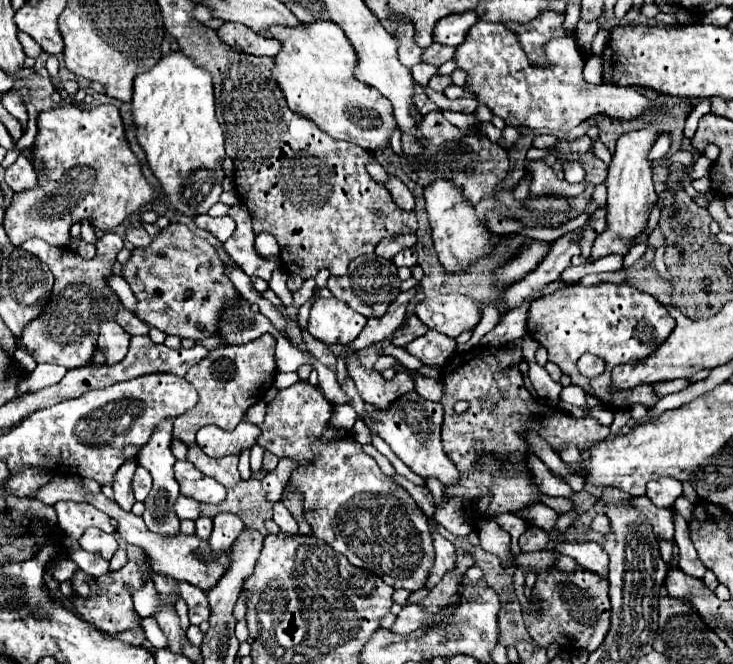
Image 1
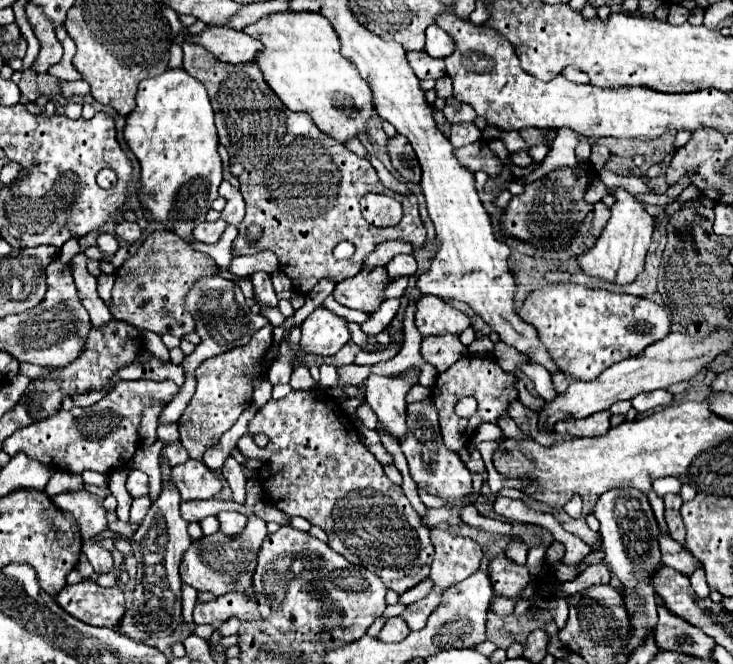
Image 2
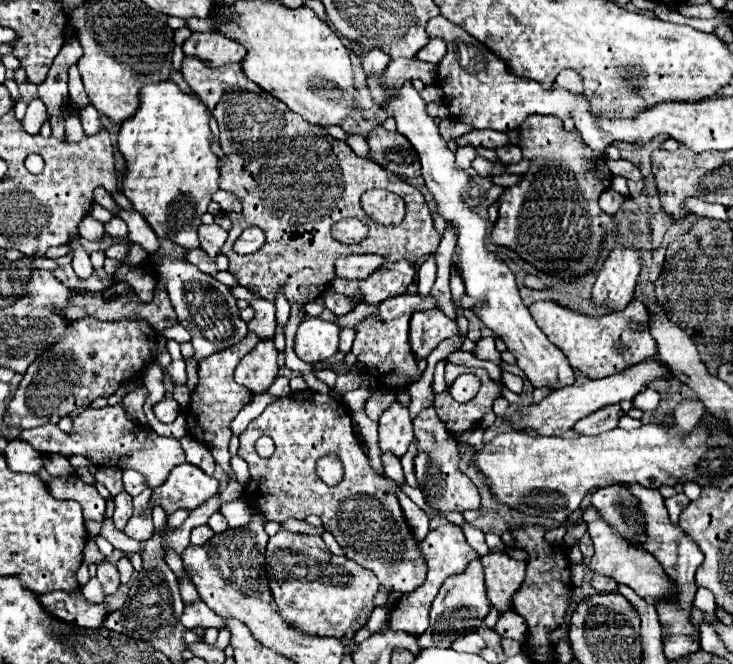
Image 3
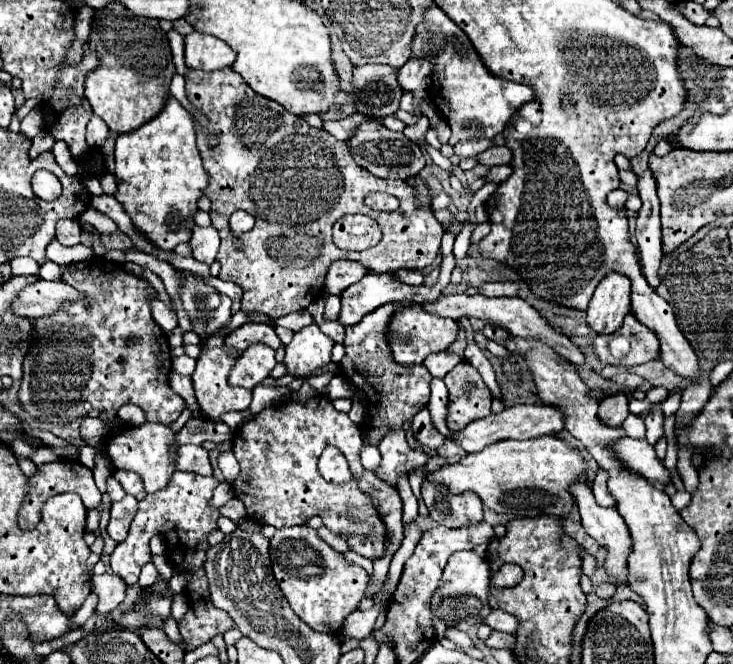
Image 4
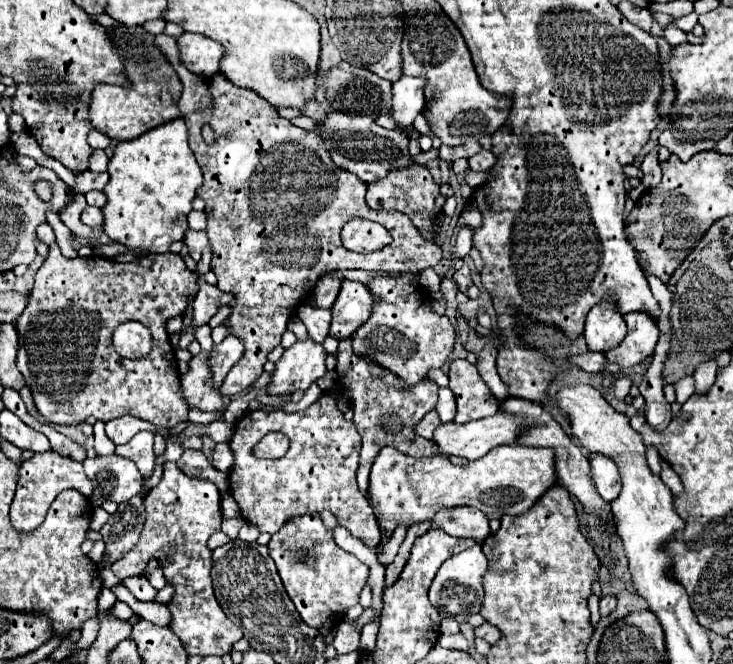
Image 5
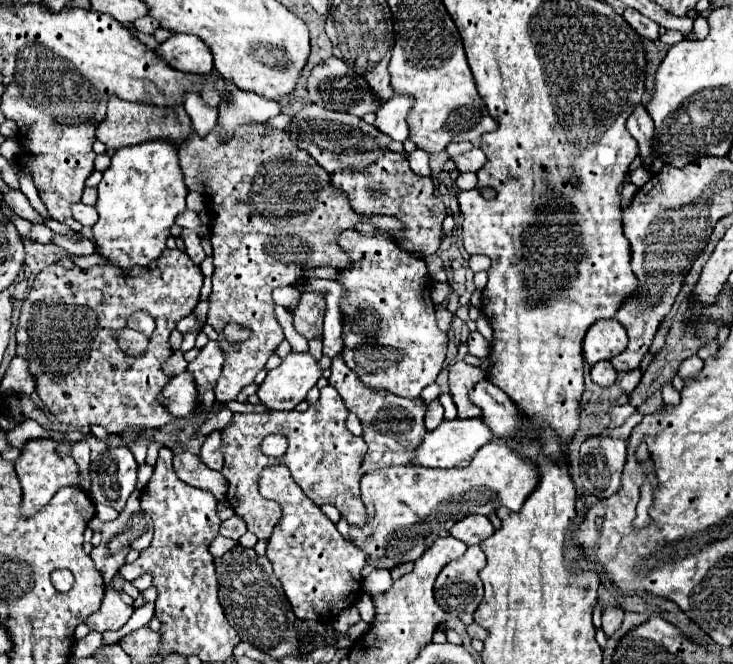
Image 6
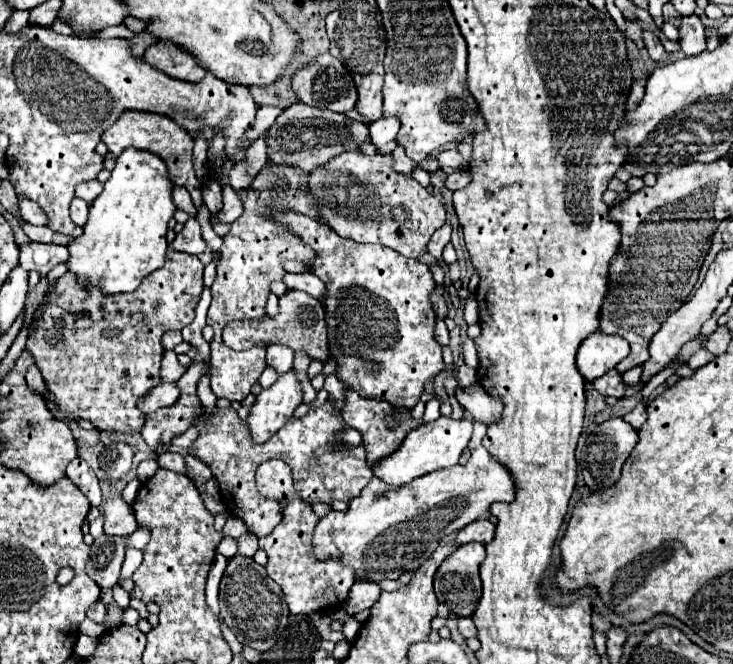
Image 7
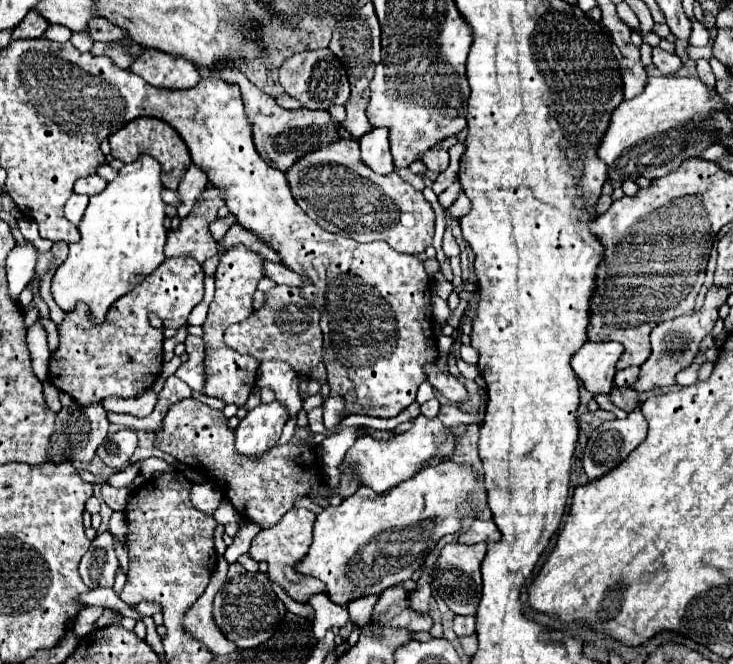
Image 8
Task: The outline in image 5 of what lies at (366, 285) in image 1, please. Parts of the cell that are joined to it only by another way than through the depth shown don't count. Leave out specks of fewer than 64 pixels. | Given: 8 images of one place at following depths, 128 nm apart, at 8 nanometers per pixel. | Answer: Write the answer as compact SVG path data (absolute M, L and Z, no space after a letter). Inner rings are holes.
M300 306L300 310L296 312L298 312L298 318L306 324L310 338L322 344L330 328L330 310L320 310L314 306Z

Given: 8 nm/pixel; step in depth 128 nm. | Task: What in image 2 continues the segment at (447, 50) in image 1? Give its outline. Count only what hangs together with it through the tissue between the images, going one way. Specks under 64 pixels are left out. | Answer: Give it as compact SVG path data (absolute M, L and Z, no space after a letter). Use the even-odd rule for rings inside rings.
M424 50L420 52L406 52L406 60L408 64L412 66L414 74L424 80L424 78L432 78L432 80L438 80L446 74L444 70L444 60L436 60L436 58L430 58Z

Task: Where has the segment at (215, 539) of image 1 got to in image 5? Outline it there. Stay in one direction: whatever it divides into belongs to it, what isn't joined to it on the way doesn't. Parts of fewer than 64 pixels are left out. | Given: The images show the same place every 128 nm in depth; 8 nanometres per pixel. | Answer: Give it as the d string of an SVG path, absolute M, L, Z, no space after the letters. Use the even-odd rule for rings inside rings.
M224 496L222 498L222 516L226 516L226 518L240 516L240 510L238 510L238 506L236 506L236 502L234 502L232 496Z

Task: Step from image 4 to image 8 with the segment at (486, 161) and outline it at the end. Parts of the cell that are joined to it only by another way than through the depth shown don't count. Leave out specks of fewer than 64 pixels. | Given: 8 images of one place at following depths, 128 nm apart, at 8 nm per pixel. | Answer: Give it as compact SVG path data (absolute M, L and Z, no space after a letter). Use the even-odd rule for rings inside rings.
M432 148L432 150L428 150L428 154L422 156L422 162L432 172L444 172L450 164L450 156L448 156L448 150Z

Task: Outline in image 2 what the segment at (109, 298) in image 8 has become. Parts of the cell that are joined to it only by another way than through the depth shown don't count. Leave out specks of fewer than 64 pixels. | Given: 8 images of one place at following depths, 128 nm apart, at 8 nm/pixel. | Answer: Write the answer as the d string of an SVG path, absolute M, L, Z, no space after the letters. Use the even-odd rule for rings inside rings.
M166 70L160 76L142 80L136 94L136 108L126 116L124 140L140 162L140 202L150 212L150 216L164 224L166 230L172 230L188 240L197 251L208 254L222 270L228 270L232 260L232 244L238 235L238 229L228 225L222 238L215 244L204 244L192 240L192 230L196 224L206 220L206 212L212 202L218 198L218 186L222 182L222 160L218 154L218 134L214 126L214 110L210 106L206 88L192 78L186 70Z

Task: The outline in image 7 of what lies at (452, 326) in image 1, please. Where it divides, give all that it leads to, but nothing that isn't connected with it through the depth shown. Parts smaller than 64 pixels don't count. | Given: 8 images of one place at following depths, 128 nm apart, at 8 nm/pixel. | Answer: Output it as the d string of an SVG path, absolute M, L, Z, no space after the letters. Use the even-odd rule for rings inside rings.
M280 212L272 214L270 218L280 222L286 230L292 230L292 234L300 236L316 252L316 258L306 262L306 266L326 286L324 308L328 324L328 350L330 358L336 360L336 378L350 384L364 398L386 400L396 408L414 408L424 390L424 382L444 370L442 346L434 338L436 316L430 304L430 292L434 290L436 282L428 266L420 260L404 258L382 244L358 244L344 240L328 226L318 224L314 218L304 214Z

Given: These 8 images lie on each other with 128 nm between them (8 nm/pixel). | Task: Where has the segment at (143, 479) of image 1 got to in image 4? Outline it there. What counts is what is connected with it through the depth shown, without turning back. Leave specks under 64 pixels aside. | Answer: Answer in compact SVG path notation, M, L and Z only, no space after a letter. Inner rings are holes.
M114 470L114 474L112 474L118 482L120 482L120 486L124 488L124 492L126 494L132 494L132 496L136 496L136 494L140 494L142 490L144 490L144 484L142 484L142 478L136 474L136 472L126 472L126 470Z

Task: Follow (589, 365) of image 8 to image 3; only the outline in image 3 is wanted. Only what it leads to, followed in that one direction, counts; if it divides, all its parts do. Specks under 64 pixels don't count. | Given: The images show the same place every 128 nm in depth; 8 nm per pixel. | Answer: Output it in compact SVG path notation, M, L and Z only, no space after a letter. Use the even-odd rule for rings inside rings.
M618 244L602 270L596 276L596 284L592 288L594 306L606 308L606 312L624 310L628 302L634 298L636 282L640 274L640 254L626 244Z

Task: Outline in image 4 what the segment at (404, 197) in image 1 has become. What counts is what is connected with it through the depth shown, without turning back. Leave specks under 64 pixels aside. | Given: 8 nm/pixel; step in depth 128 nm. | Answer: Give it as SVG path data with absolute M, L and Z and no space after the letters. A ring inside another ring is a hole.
M354 114L354 116L342 118L342 120L326 120L322 124L322 130L326 130L328 134L332 134L338 140L348 140L360 122L364 122L362 114Z

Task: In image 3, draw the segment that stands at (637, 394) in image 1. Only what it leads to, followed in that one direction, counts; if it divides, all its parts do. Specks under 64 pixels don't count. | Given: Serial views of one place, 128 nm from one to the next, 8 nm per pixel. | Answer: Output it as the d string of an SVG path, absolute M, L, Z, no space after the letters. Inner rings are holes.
M632 300L622 312L604 314L600 318L572 312L554 302L536 302L530 306L530 314L538 322L538 328L548 336L548 340L564 352L570 366L588 378L610 376L612 364L632 364L656 356L656 340L650 336L648 326L650 314L648 308L638 300ZM618 342L624 342L626 348L616 350Z

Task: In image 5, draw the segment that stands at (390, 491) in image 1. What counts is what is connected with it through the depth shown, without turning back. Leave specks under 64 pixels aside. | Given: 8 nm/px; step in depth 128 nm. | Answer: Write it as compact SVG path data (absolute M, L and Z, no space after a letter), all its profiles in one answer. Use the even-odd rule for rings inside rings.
M324 392L304 412L246 412L234 426L230 440L234 466L230 472L230 496L236 500L244 520L254 524L260 532L274 534L292 516L330 510L340 526L346 526L352 536L368 546L380 544L380 530L372 506L356 484L356 468L360 456L360 434L354 422L344 420L338 410L338 398ZM282 432L290 438L286 456L278 460L262 460L254 456L254 446L268 434Z

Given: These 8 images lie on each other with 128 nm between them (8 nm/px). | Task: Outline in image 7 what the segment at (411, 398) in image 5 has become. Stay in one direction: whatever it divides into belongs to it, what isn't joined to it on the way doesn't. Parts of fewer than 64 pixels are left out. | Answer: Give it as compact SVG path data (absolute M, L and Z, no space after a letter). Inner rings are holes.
M346 388L346 406L342 410L342 418L346 424L350 424L352 428L362 432L362 444L368 452L368 464L374 466L378 460L382 460L384 456L392 454L396 450L396 446L402 444L404 436L418 428L420 424L416 420L412 420L410 410L404 408L394 408L388 402L382 400L368 400L368 398L360 398L358 392Z

